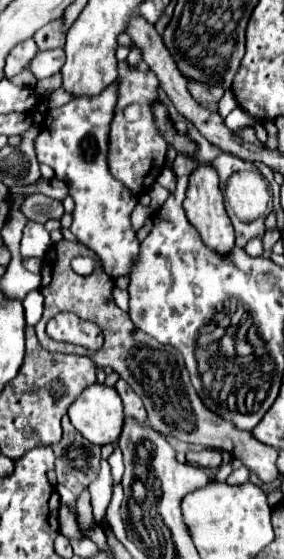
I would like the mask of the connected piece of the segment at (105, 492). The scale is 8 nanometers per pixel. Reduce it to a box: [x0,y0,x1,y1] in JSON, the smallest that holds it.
[88,460,112,524]

